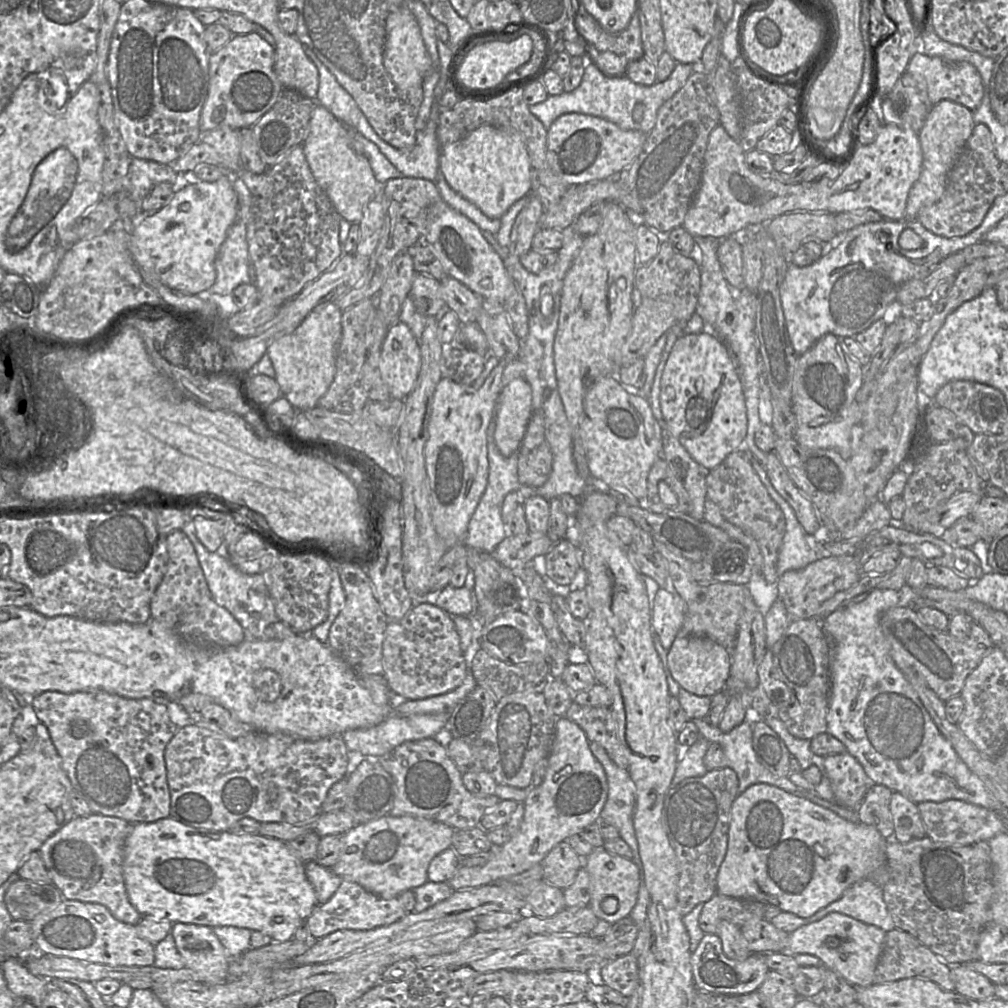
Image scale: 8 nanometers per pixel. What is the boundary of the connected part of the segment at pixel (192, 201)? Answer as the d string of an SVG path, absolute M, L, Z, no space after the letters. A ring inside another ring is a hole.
M233 179L178 186L166 206L135 223L130 233L130 252L140 269L168 288L186 295L207 292L216 279L216 257L237 214Z

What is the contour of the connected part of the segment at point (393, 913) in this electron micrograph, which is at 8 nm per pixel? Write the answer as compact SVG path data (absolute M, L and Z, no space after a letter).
M343 879L327 902L317 904L304 925L312 937L319 939L338 930L368 930L388 925L401 919L406 913L398 896L383 898L355 881Z

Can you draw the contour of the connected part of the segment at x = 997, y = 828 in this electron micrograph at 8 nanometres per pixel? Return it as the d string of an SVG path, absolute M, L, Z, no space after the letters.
M962 800L922 802L918 804L918 808L925 825L926 836L937 842L969 845L989 841L1006 830L1003 820L996 811Z

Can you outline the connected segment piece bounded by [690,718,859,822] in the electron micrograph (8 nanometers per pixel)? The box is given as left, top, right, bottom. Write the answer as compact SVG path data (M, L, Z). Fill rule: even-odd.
M696 718L690 721L694 721L701 737L705 738L710 742L719 743L725 752L727 757L727 766L732 768L738 776L739 779L739 793L744 792L748 787L754 784L765 783L772 786L776 786L778 788L783 789L786 792L792 793L798 797L805 798L810 800L811 802L823 806L824 808L828 808L844 819L847 819L852 822L859 822L858 814L856 812L857 809L851 809L842 807L836 802L827 801L817 794L813 794L807 791L803 791L802 788L796 786L788 777L777 777L773 775L770 771L765 769L758 761L756 753L753 749L752 743L752 724L745 720L740 725L730 730L729 732L724 732L720 730L719 727L715 727L711 725L706 718Z

